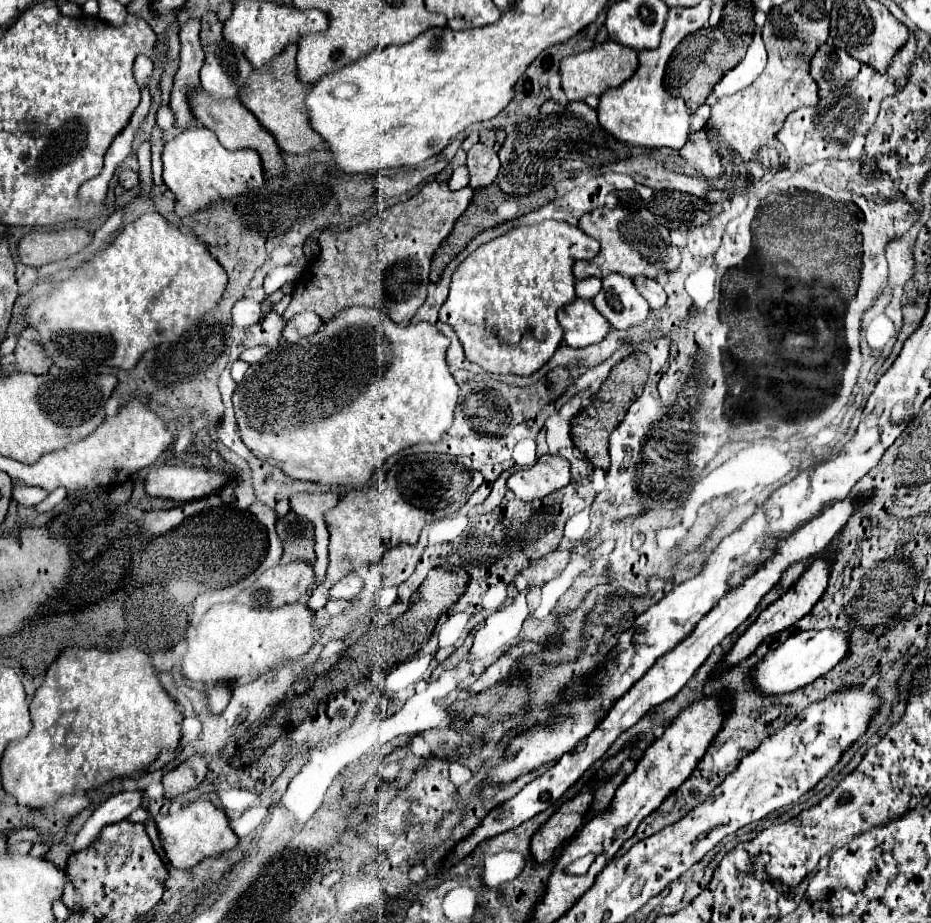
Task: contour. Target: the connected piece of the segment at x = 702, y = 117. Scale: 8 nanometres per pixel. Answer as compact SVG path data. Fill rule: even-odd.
M704 104L704 106L698 108L698 112L692 116L692 130L700 130L700 128L704 126L704 122L708 120L708 116L710 116L710 106Z

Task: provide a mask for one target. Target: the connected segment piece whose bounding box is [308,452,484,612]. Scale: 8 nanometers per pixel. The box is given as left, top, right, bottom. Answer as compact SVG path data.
M408 454L404 458L400 458L388 472L386 480L382 484L374 484L368 488L356 488L350 490L336 508L328 510L326 514L326 526L330 532L330 566L328 566L328 578L326 584L322 584L320 588L316 588L308 600L308 606L312 612L318 612L324 608L324 604L328 602L326 594L330 590L332 584L336 584L340 578L344 578L356 564L378 564L382 554L392 548L398 546L402 542L406 544L416 544L420 530L424 528L424 524L434 522L442 516L450 516L452 512L456 512L470 496L472 492L482 484L482 474L478 470L472 468L472 462L468 456L450 456L450 454Z

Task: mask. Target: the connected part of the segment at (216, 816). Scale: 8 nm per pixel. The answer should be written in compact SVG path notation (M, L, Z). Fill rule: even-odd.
M208 800L192 802L176 812L158 814L158 816L154 816L154 822L156 822L158 832L160 832L162 848L164 848L166 856L174 868L192 868L202 858L218 856L226 850L232 850L238 844L238 838L232 832L226 814L222 810L218 810Z

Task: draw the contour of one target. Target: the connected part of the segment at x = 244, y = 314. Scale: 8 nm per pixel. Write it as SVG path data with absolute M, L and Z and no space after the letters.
M242 298L234 304L232 308L232 322L234 326L240 326L240 328L246 328L246 326L252 326L252 324L258 324L262 318L262 310L260 310L260 302L254 300L254 298Z

